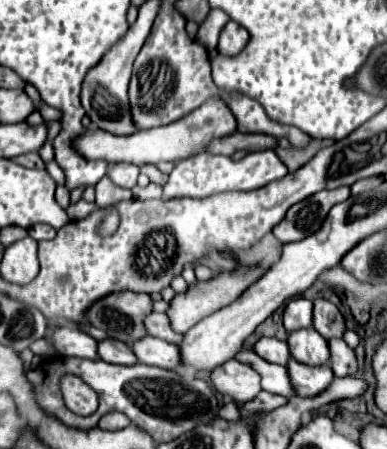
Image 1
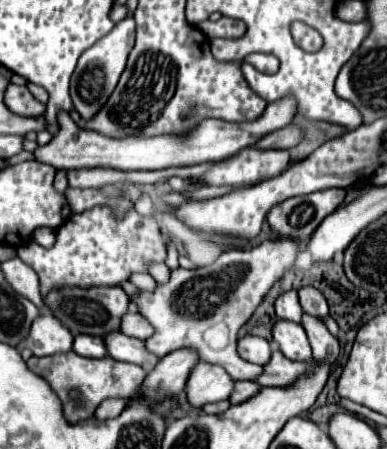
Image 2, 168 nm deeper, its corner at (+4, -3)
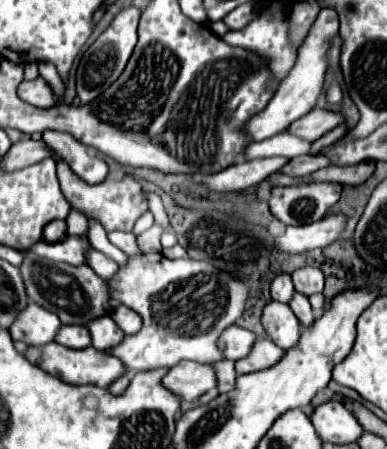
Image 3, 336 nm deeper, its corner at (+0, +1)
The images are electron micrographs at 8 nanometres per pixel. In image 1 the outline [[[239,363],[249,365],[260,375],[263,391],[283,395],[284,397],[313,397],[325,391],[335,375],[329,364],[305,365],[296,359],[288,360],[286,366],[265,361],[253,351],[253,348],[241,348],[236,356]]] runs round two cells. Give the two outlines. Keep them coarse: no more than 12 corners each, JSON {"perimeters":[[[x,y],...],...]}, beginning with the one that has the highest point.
{"perimeters":[[[241,348],[239,363],[260,375],[263,391],[295,396],[285,366],[269,363]],[[286,364],[295,396],[325,391],[335,375],[329,364]]]}

